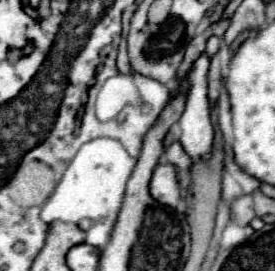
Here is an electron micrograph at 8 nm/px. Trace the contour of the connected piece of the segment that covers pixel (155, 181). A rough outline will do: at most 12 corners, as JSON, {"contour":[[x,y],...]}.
{"contour":[[159,164],[149,188],[159,204],[175,208],[181,186],[175,166]]}

